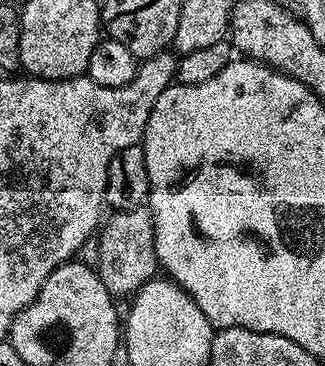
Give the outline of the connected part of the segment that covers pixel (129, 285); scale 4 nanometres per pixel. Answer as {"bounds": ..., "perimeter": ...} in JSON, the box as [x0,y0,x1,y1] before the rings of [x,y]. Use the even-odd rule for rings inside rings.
{"bounds":[95,207,159,298],"perimeter":[[[148,207],[139,209],[122,209],[112,214],[113,218],[106,220],[100,226],[98,238],[98,261],[95,264],[99,279],[103,287],[112,293],[114,298],[128,298],[141,290],[148,281],[154,280],[158,276],[159,266],[155,255],[155,227],[153,226],[153,216]]]}

